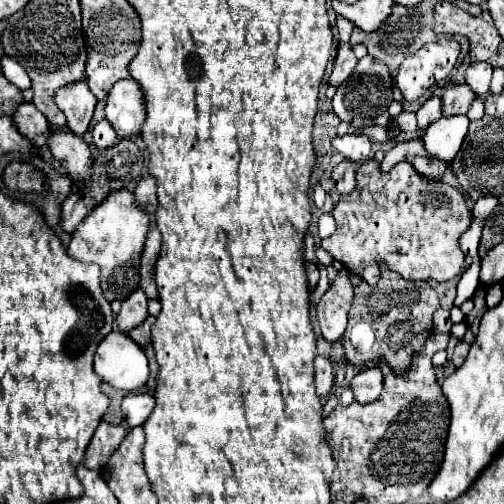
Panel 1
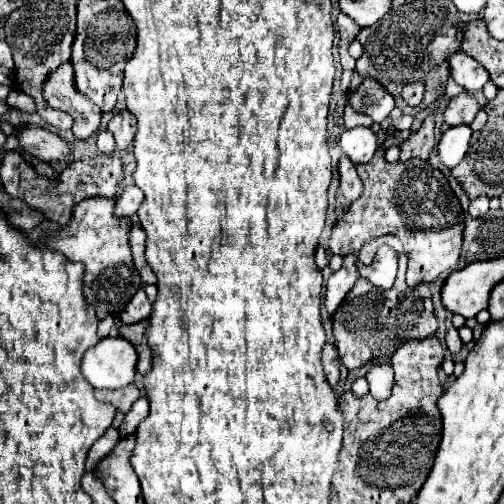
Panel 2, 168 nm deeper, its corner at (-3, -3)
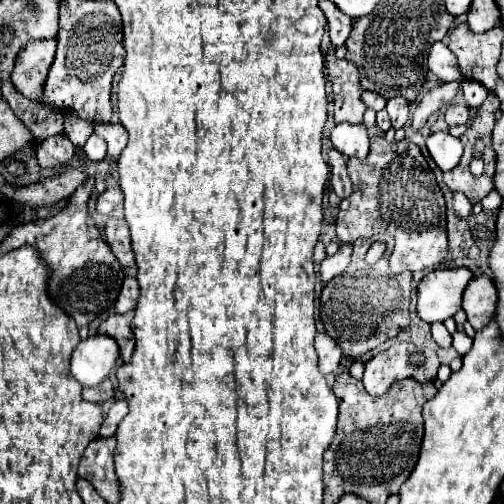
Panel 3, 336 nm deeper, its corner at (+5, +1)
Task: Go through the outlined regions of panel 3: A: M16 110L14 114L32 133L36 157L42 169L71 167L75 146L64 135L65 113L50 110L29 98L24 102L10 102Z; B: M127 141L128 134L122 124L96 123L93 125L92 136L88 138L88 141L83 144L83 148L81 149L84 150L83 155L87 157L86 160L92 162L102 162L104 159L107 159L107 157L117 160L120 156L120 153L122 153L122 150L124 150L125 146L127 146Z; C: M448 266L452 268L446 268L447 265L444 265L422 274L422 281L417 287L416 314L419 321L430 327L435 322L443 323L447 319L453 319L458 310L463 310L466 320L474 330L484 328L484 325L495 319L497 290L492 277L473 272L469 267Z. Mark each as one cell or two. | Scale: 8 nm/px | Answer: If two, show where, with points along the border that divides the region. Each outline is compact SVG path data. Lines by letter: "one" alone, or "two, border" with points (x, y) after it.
A: two, border (63, 133), (47, 137), (36, 144)
B: two, border (93, 133), (99, 135), (104, 140), (107, 156)
C: two, border (476, 273), (462, 292), (461, 309)

